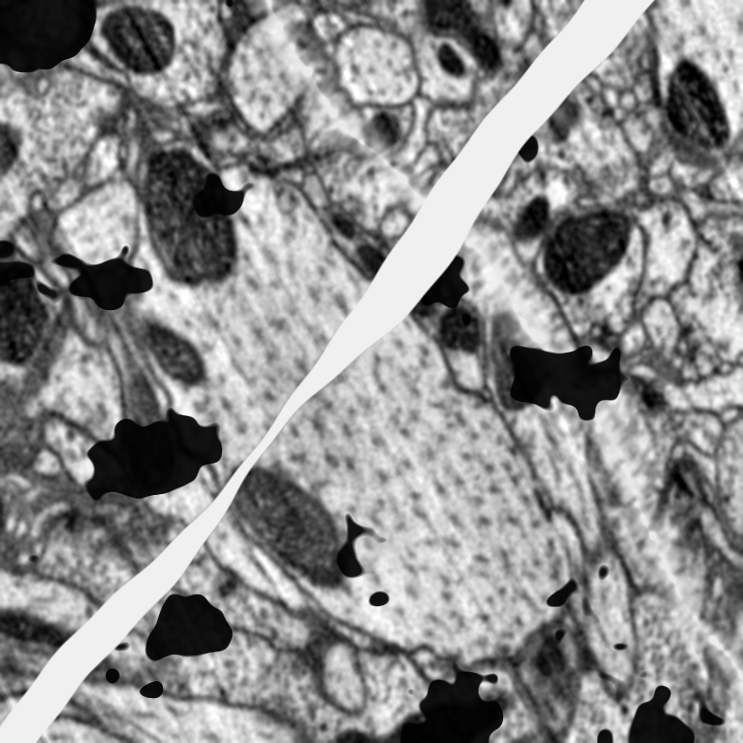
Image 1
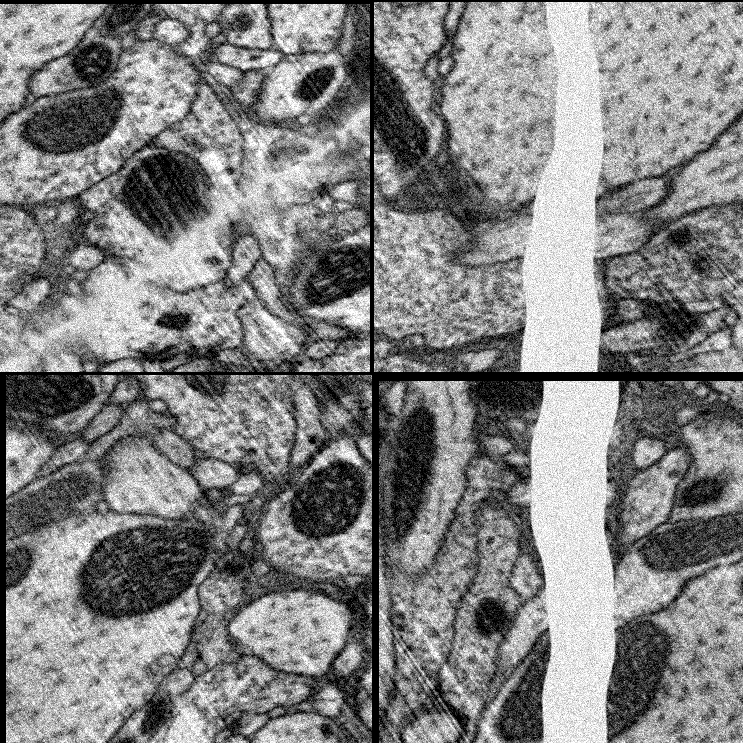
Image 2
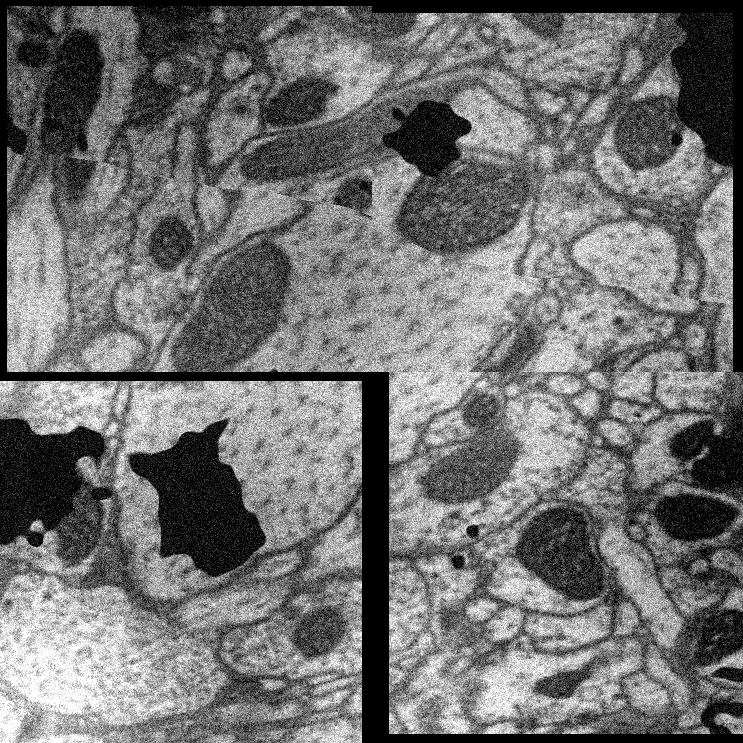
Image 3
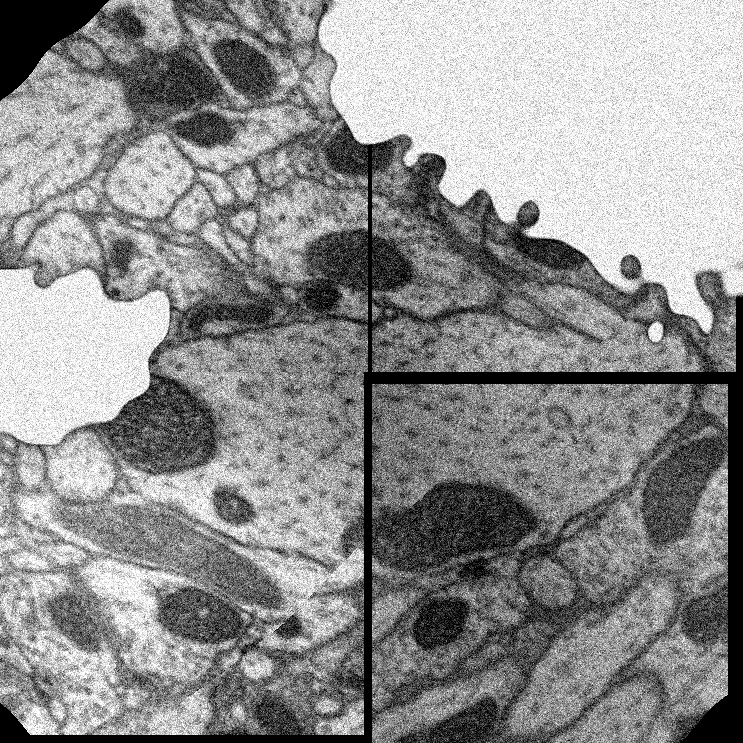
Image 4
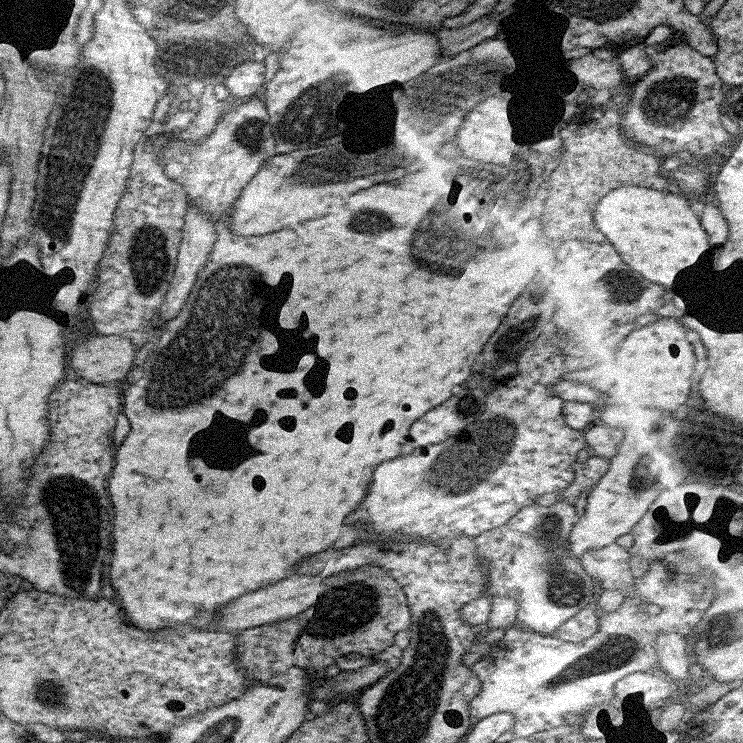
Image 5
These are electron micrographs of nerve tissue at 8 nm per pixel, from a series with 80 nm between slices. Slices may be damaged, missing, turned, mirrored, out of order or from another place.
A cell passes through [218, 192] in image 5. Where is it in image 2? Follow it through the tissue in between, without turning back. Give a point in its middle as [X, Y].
[649, 504]

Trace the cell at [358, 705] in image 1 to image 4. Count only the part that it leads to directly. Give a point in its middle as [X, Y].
[548, 582]

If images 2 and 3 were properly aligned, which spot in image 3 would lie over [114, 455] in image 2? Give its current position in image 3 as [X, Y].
[437, 83]

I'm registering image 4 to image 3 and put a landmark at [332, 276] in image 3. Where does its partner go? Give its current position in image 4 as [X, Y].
[319, 490]

